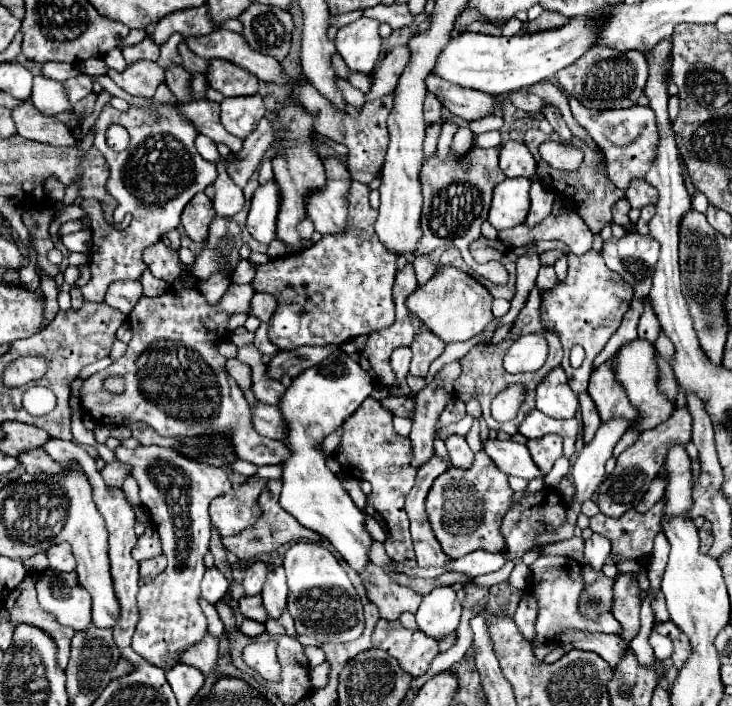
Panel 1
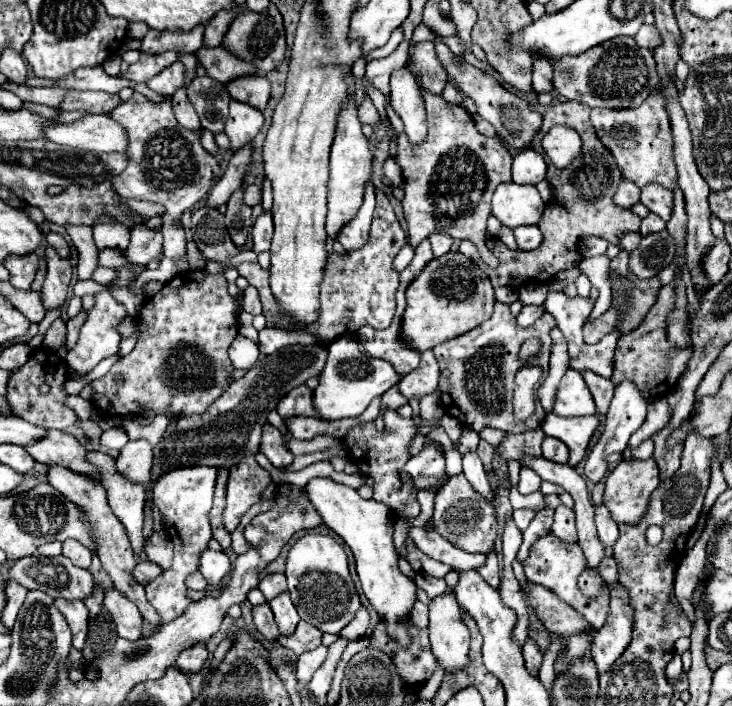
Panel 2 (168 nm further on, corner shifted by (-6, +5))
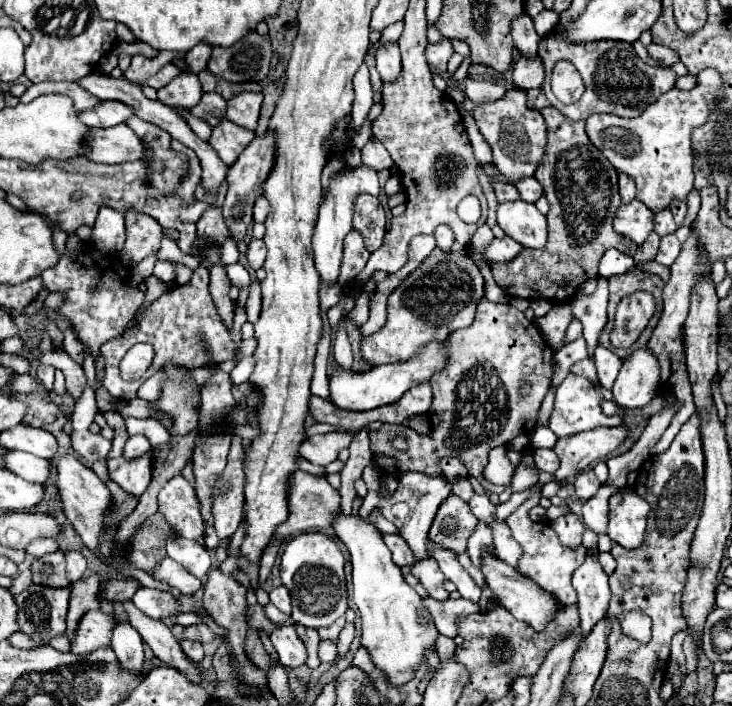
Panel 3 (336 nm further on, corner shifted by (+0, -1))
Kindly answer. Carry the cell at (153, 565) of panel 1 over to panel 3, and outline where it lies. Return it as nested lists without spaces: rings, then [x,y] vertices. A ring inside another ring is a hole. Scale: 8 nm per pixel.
[[[134,578],[108,580],[108,582],[100,584],[98,598],[106,596],[106,600],[110,600],[110,602],[124,602],[124,600],[130,600],[136,590],[138,590],[138,582]]]

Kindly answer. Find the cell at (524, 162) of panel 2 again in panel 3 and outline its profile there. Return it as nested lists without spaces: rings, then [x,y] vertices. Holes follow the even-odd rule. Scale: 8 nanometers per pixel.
[[[524,178],[524,180],[520,180],[516,184],[516,188],[518,188],[522,200],[526,200],[530,204],[534,204],[542,196],[542,186],[540,186],[540,182],[536,178]]]

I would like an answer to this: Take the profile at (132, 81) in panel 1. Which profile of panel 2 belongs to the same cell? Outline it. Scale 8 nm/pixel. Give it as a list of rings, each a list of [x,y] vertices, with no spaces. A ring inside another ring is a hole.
[[[176,62],[168,68],[164,68],[164,72],[158,72],[156,76],[152,76],[152,80],[146,80],[146,86],[158,94],[168,94],[172,96],[184,82],[184,64]]]

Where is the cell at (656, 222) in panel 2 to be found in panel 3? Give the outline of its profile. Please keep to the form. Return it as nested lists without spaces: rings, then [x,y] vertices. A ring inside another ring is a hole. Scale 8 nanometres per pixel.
[[[652,232],[648,238],[646,238],[646,244],[642,244],[636,254],[634,254],[634,262],[652,262],[654,260],[654,254],[658,252],[658,242],[660,242],[660,236],[656,232]]]

